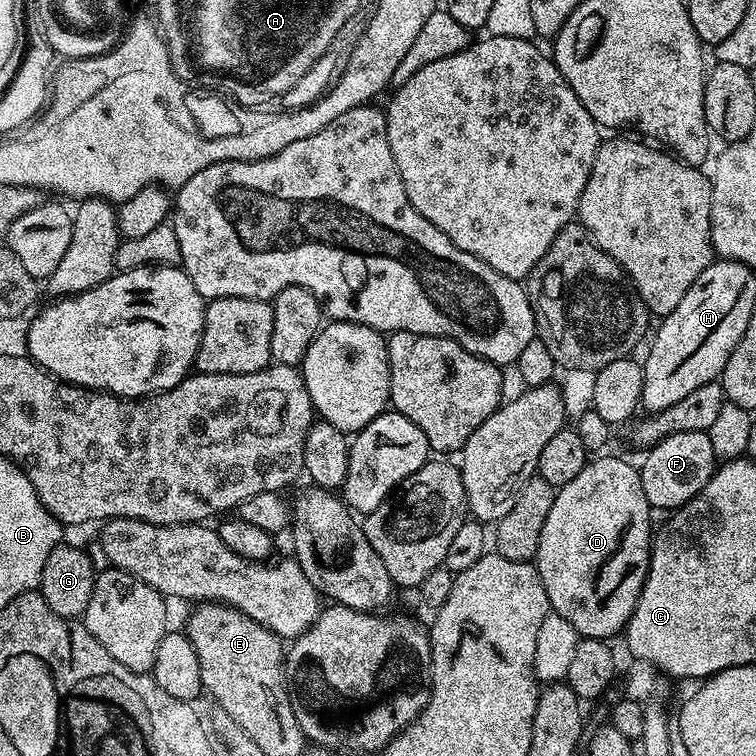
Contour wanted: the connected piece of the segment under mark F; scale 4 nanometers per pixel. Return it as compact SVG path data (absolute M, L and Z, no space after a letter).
M706 432L670 434L651 445L645 452L648 453L644 456L644 464L639 465L642 490L649 504L656 510L675 510L696 499L718 467L718 459Z

